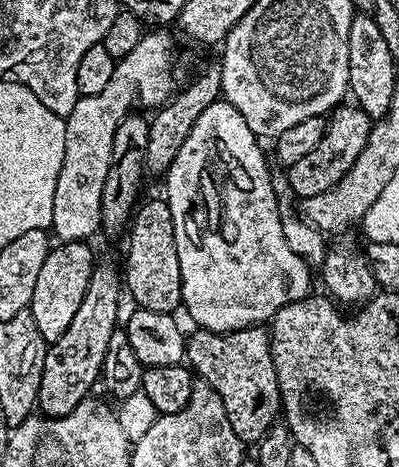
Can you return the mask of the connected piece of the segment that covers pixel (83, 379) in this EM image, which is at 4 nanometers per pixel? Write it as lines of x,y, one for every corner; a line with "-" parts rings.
98,260
87,283
87,295
83,295
75,319
71,319
71,327
67,327
67,331
46,348
43,379
39,379
37,396
37,409
44,416
67,415
94,392
93,384
96,386
101,376
103,355
107,355
107,343
119,328
117,308
121,305
121,295
123,297
123,273
118,262
116,265
113,261

